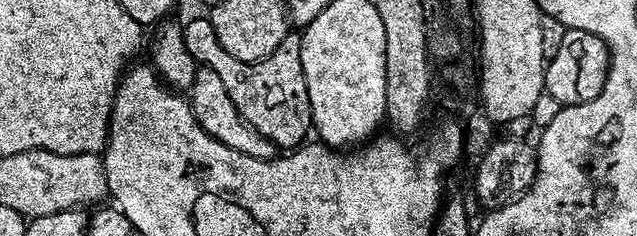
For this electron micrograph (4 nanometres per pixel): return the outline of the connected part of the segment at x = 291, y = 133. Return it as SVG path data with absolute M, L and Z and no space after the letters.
M211 18L192 19L183 24L183 29L186 49L196 58L197 64L214 68L218 77L222 77L226 93L230 93L230 101L234 101L247 126L265 135L280 149L295 149L309 138L313 130L310 93L306 93L306 77L302 73L302 39L299 34L289 33L270 57L257 63L247 63L238 61L238 57L230 57L230 53L222 49Z

